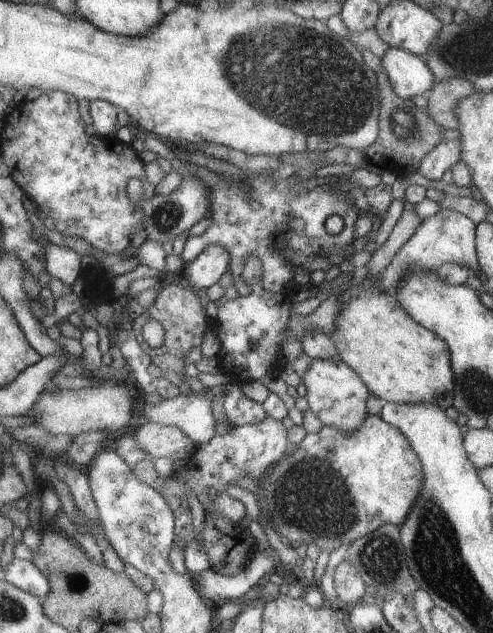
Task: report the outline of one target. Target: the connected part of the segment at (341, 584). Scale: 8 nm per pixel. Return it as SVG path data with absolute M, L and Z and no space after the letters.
M344 558L334 569L332 584L337 599L349 608L361 603L361 597L365 594L365 584L357 573L357 570L348 564Z

